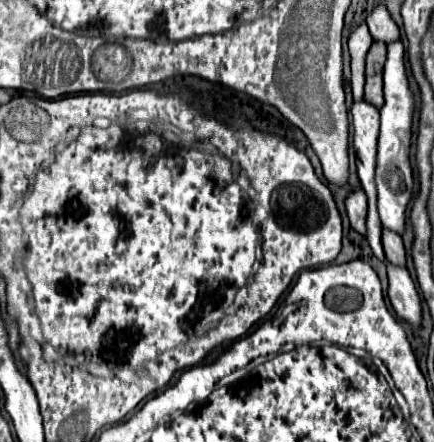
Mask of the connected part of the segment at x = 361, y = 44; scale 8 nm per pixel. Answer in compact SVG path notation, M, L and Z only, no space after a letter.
M362 23L360 27L356 27L348 39L348 47L350 47L350 55L352 55L352 95L354 101L360 101L364 97L364 59L366 59L366 51L370 49L372 39L368 33L368 27Z

